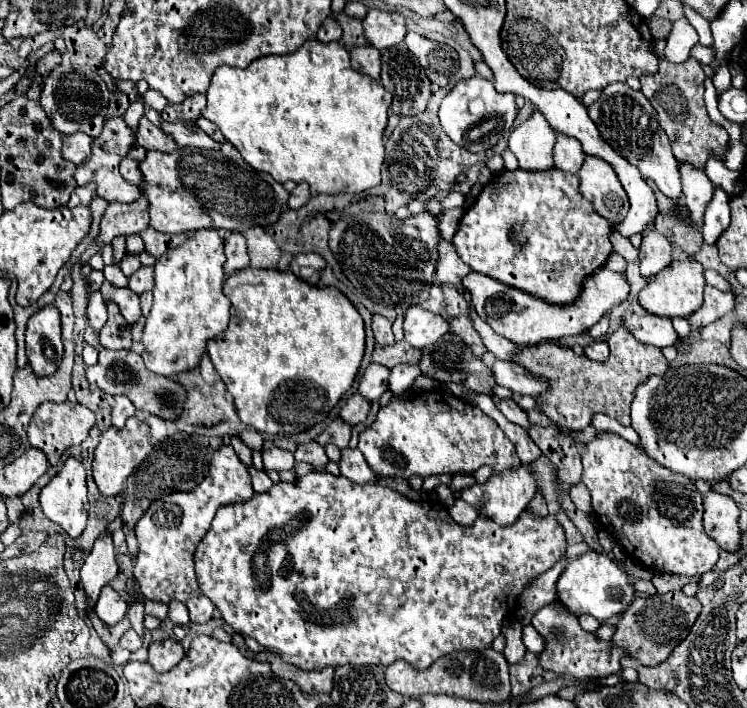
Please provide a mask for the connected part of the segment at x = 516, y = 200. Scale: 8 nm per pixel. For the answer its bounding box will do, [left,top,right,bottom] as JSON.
[453,169,611,305]

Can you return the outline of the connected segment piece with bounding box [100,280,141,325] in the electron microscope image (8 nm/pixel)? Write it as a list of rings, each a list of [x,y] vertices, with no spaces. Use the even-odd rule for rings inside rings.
[[[105,280],[101,285],[100,292],[103,297],[115,301],[119,305],[119,311],[123,315],[123,319],[129,323],[129,325],[135,325],[141,317],[141,305],[139,305],[139,295],[129,291],[127,287],[125,289],[117,289],[113,287],[109,281]]]

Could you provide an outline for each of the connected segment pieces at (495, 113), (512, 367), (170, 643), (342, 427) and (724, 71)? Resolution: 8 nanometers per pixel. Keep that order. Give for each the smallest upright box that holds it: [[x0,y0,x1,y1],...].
[[439,75,517,153],[493,361,545,397],[149,637,183,673],[315,419,351,449],[713,61,731,93]]

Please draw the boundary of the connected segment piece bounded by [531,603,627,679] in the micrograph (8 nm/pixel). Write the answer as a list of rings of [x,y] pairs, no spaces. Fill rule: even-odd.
[[[549,603],[541,607],[535,615],[531,625],[537,629],[537,633],[545,641],[545,649],[537,655],[543,669],[553,671],[557,675],[571,675],[577,679],[603,679],[613,673],[621,671],[621,659],[627,657],[627,651],[621,647],[615,647],[613,641],[603,641],[595,633],[587,633],[581,629],[577,615],[569,613],[565,607],[559,607],[555,603]]]

